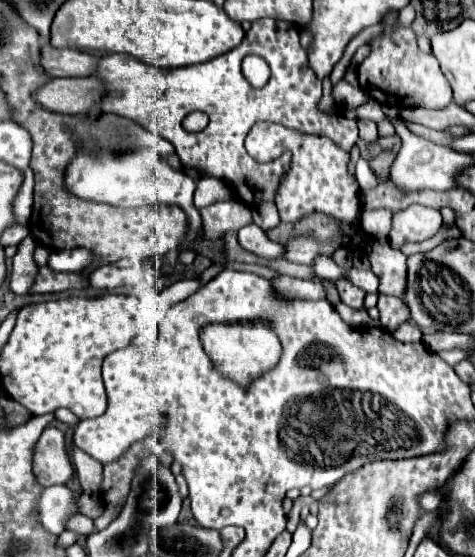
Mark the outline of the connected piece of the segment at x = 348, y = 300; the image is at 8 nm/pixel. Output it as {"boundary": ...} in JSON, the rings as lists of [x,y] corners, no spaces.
{"boundary":[[[340,278],[336,282],[336,288],[338,288],[338,294],[340,294],[344,304],[348,304],[352,308],[362,308],[362,300],[364,300],[364,294],[366,294],[362,288],[354,286],[348,278]]]}

